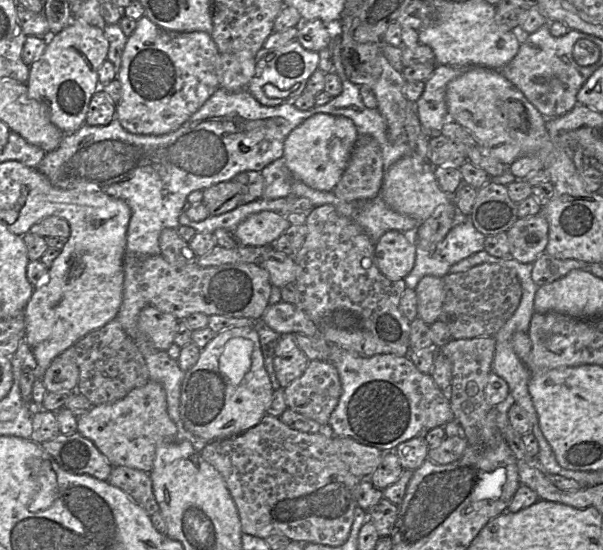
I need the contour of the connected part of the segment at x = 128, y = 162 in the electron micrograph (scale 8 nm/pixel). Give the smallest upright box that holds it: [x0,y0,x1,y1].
[36,32,409,255]

